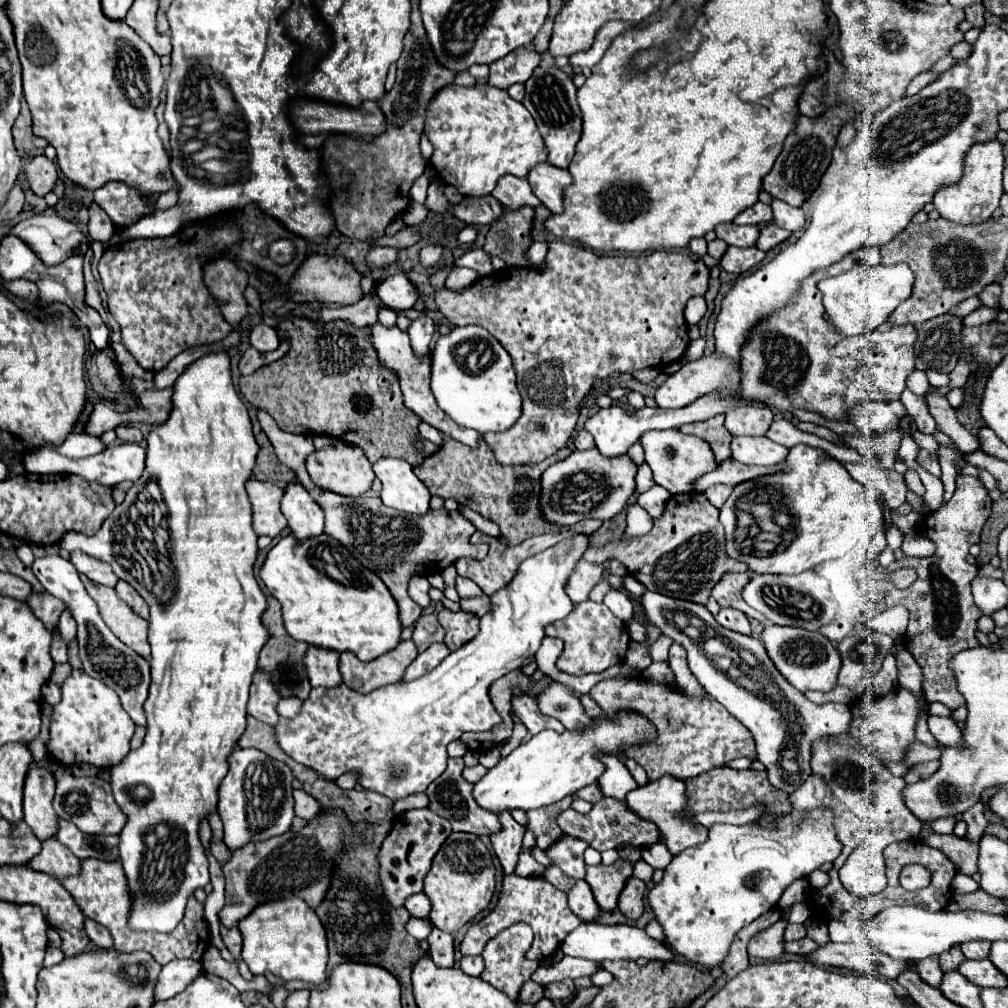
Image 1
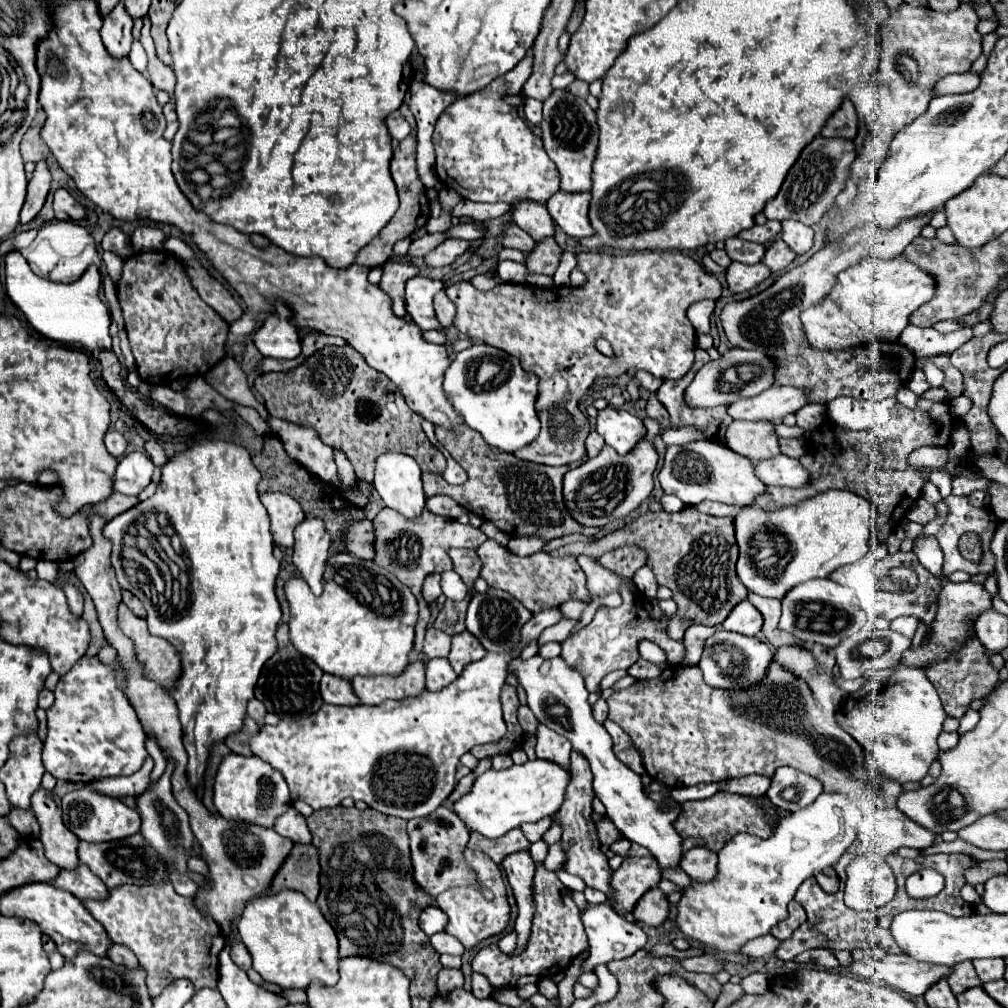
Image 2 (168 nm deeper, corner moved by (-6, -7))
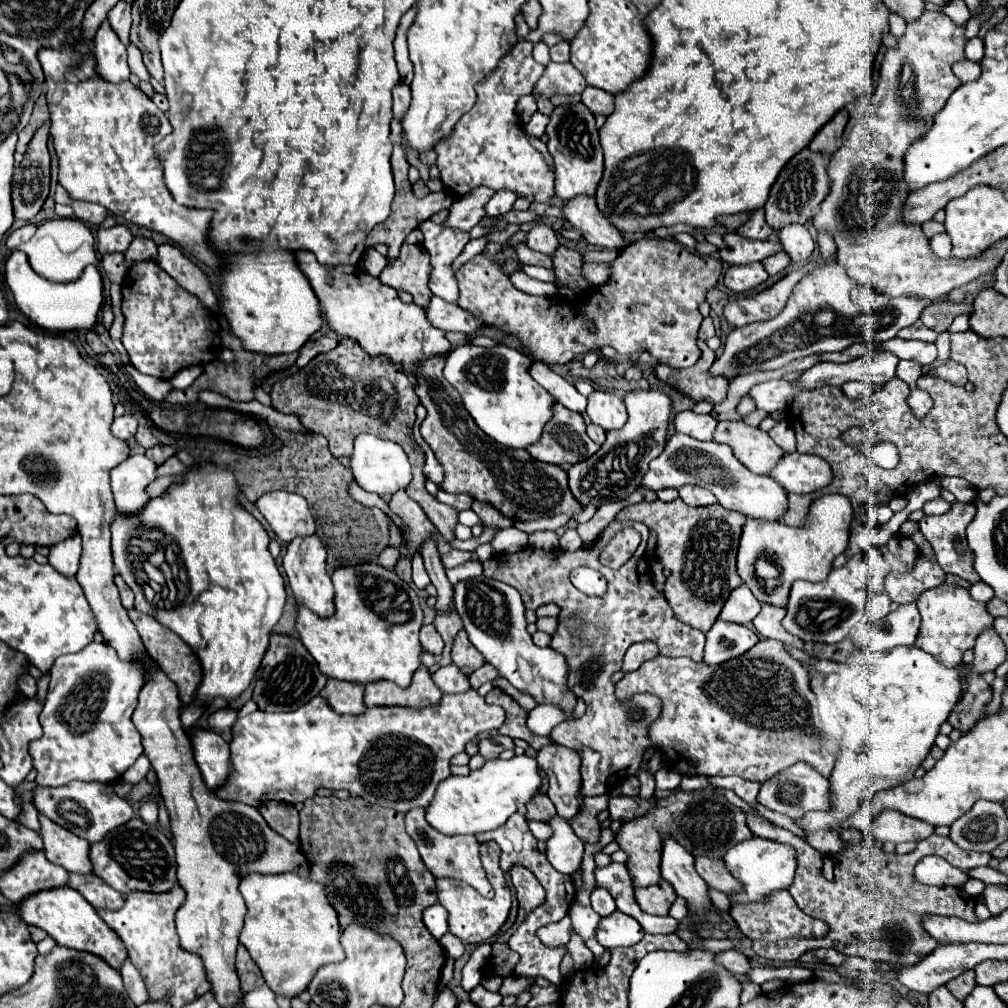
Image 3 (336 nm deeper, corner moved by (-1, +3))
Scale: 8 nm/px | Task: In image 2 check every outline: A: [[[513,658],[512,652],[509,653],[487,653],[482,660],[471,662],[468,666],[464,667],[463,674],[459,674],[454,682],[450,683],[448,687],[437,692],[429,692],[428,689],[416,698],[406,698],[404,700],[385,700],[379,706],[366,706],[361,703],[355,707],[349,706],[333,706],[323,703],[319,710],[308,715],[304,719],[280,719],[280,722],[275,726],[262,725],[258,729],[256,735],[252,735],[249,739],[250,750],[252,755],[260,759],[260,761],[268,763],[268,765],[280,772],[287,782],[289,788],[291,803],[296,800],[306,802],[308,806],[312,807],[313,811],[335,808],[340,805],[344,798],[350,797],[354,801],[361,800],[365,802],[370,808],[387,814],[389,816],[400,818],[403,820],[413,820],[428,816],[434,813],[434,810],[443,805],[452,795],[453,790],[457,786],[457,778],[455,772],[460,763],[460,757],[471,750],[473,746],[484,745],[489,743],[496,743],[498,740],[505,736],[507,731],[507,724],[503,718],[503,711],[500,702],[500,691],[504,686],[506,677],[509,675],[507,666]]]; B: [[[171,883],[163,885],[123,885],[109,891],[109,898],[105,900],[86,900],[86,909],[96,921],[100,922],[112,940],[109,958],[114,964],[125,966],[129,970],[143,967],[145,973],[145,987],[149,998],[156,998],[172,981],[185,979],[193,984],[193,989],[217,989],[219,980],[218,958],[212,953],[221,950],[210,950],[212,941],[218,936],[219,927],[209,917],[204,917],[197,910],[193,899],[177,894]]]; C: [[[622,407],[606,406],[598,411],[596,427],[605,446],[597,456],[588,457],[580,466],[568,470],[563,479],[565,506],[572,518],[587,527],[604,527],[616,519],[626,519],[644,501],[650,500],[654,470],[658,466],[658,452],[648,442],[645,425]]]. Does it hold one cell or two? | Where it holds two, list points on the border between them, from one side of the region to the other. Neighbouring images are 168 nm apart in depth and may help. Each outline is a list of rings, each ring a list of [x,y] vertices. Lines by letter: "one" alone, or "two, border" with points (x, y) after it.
A: one
B: two, border (112, 943), (125, 945), (138, 960), (139, 966)
C: two, border (645, 435), (631, 449), (622, 454), (611, 446), (605, 445)

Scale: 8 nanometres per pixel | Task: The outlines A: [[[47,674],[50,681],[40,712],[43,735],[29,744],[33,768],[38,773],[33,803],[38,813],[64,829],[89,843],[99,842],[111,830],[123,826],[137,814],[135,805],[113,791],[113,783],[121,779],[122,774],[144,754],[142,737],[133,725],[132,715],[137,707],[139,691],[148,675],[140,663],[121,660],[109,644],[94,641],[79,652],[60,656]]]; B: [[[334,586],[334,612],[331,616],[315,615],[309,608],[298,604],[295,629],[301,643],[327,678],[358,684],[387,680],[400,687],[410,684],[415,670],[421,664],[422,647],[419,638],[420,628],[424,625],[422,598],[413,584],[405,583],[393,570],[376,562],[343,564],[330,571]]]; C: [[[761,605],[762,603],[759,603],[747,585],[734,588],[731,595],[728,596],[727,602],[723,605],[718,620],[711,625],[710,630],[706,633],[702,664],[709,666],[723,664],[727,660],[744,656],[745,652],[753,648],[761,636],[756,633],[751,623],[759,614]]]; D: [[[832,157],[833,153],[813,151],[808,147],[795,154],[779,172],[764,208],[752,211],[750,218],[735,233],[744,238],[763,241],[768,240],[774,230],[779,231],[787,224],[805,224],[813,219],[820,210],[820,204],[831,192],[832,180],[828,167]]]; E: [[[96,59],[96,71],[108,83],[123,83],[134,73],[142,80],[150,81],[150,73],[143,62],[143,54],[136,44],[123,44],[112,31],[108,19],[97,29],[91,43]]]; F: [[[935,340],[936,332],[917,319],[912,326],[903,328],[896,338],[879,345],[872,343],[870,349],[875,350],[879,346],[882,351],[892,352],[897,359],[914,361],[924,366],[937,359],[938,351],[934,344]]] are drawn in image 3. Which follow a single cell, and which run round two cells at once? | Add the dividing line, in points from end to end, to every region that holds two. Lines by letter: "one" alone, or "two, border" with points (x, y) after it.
A: two, border (112, 784), (110, 782), (72, 779), (57, 786), (38, 785)
B: one
C: two, border (718, 619), (734, 622), (750, 626)
D: two, border (764, 208), (765, 221), (774, 229)
E: two, border (126, 45), (127, 63), (130, 72)
F: two, border (897, 337), (903, 339), (922, 339), (933, 343)

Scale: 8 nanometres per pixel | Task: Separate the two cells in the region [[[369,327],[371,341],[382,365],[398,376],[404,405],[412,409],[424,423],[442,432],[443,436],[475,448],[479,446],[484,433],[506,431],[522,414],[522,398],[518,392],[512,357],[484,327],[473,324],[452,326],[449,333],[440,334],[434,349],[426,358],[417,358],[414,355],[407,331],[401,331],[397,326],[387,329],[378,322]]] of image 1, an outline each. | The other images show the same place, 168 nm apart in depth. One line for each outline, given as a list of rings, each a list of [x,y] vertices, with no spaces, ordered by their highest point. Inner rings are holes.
[[[376,322],[369,327],[372,334],[371,341],[378,352],[378,357],[381,359],[382,365],[385,365],[386,368],[389,368],[398,376],[404,405],[406,405],[408,409],[412,409],[424,423],[442,432],[443,436],[448,436],[456,441],[460,441],[460,443],[468,447],[478,447],[479,440],[482,439],[482,434],[475,431],[475,429],[458,425],[458,423],[455,423],[453,419],[448,417],[448,415],[438,407],[436,398],[434,398],[431,390],[431,356],[417,358],[411,350],[410,338],[407,335],[407,331],[401,331],[397,326],[387,329]]]
[[[480,325],[452,326],[449,333],[440,334],[431,351],[431,390],[438,407],[451,419],[482,435],[506,431],[522,414],[522,398],[518,392],[512,357],[487,329]]]

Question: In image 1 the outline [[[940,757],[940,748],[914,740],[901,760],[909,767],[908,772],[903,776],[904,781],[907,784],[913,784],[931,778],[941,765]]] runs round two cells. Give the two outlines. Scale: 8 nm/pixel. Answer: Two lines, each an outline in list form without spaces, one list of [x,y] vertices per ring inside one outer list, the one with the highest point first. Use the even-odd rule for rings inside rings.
[[[914,740],[913,743],[908,746],[907,751],[905,751],[904,758],[901,762],[910,768],[919,763],[940,760],[940,757],[940,748],[929,746],[918,740]]]
[[[939,760],[913,765],[904,774],[903,779],[907,784],[922,782],[923,780],[931,778],[931,775],[934,775],[938,771],[940,765]]]

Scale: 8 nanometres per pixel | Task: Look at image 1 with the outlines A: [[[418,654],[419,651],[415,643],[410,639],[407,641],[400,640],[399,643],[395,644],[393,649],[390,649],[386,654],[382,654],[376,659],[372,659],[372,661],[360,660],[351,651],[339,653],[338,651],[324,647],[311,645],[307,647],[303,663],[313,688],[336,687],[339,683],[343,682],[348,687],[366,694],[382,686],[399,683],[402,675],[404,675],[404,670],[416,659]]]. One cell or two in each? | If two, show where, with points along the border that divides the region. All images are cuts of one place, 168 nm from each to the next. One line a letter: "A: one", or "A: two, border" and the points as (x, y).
A: two, border (340, 653), (338, 670), (343, 681)

